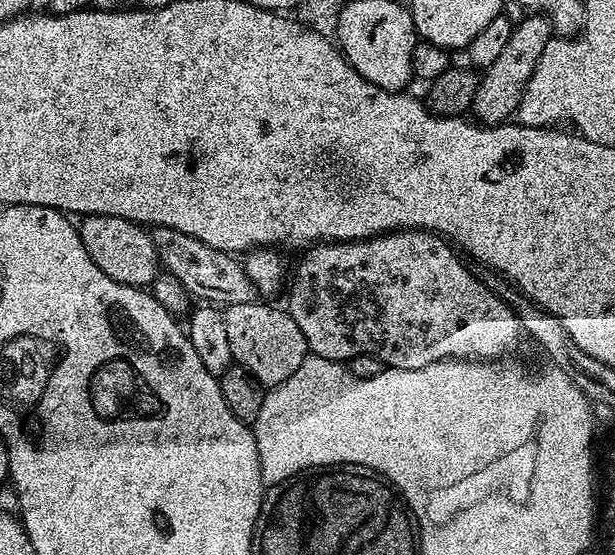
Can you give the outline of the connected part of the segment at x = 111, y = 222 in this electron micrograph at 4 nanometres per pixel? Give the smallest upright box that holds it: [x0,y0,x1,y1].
[79,217,159,287]

